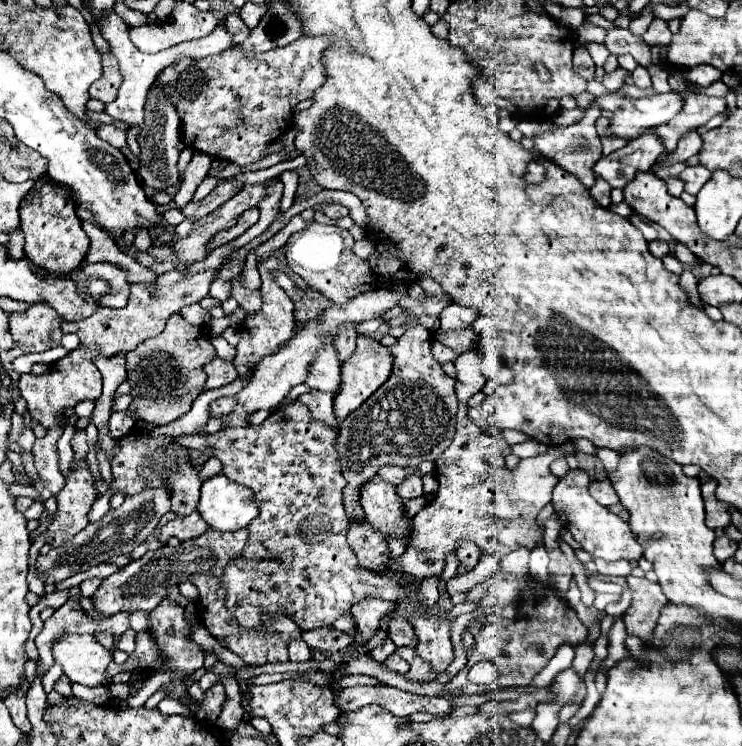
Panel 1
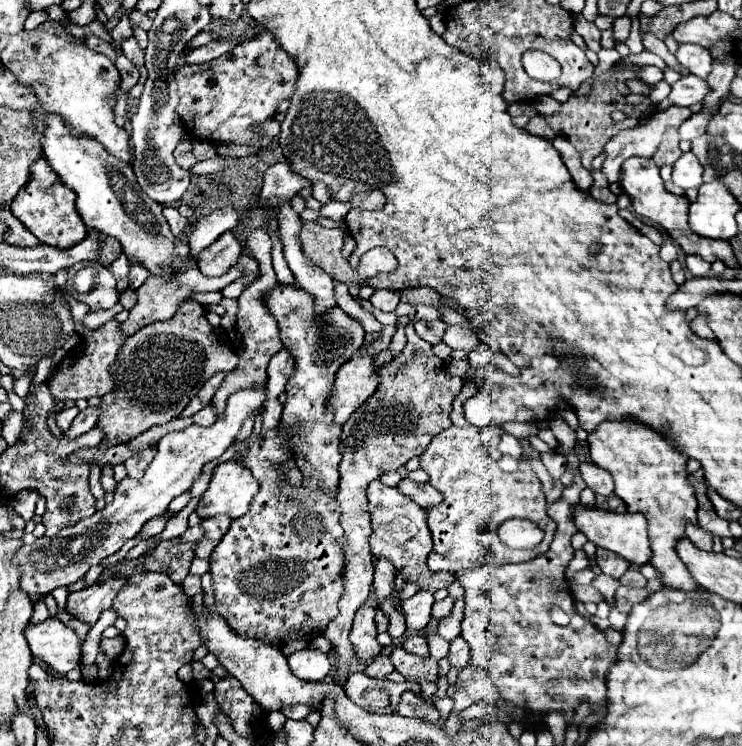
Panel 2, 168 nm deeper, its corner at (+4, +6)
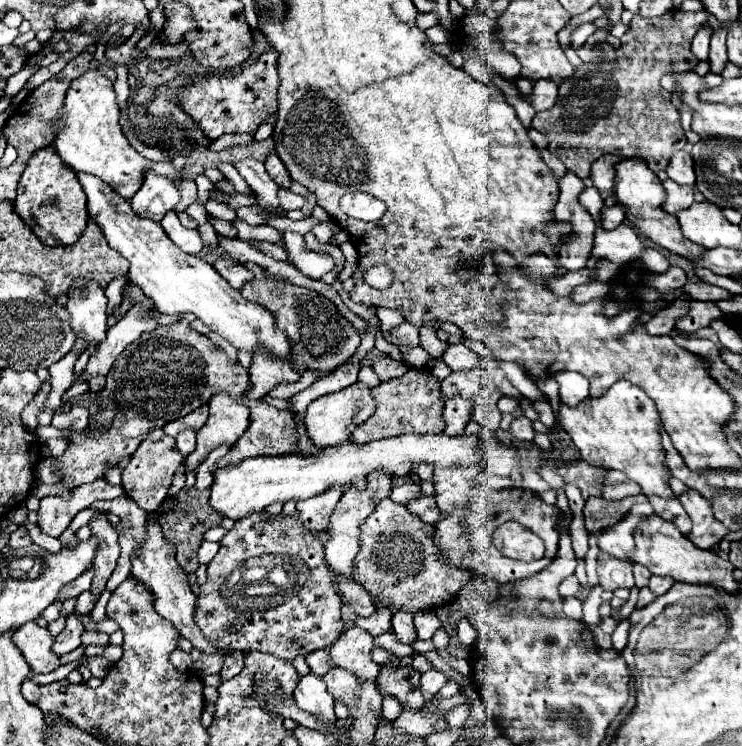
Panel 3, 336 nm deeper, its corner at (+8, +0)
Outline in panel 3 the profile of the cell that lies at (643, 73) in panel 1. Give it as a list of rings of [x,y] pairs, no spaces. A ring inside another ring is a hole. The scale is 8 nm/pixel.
[[[566,172],[566,176],[560,180],[560,200],[554,210],[556,220],[564,220],[574,226],[568,242],[558,248],[558,264],[568,272],[586,268],[594,244],[596,222],[592,220],[590,212],[578,202],[578,194],[582,190],[584,182],[576,174]]]

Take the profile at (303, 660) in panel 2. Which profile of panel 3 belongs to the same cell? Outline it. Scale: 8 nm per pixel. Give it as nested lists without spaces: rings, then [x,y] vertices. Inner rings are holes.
[[[308,674],[300,678],[294,690],[294,700],[296,706],[304,708],[304,712],[312,712],[314,716],[320,716],[324,724],[332,724],[332,720],[336,720],[334,698],[326,692],[324,680],[316,674]]]

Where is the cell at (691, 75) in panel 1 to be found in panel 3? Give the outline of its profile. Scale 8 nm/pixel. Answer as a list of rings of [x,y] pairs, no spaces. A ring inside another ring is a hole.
[[[704,24],[698,34],[692,40],[692,52],[698,56],[698,60],[706,60],[708,58],[708,44],[710,44],[710,34],[712,28],[708,24]]]

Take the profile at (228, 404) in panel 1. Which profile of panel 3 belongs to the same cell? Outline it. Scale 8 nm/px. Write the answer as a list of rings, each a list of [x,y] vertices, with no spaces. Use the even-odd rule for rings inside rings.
[[[184,430],[184,432],[176,438],[176,448],[180,450],[182,456],[192,454],[194,448],[196,448],[196,432],[194,432],[194,430]]]

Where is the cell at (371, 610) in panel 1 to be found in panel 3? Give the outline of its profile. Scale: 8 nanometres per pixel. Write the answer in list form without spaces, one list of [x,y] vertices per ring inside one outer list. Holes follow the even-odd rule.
[[[352,626],[346,632],[342,632],[342,636],[332,644],[330,658],[334,666],[352,672],[360,682],[374,680],[378,676],[380,666],[370,658],[372,648],[372,636],[362,628]]]

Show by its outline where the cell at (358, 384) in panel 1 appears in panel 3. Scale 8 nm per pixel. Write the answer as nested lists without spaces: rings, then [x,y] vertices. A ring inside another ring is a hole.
[[[356,382],[340,392],[326,394],[326,396],[320,396],[318,400],[314,400],[304,412],[304,426],[306,426],[306,432],[312,440],[312,444],[322,450],[326,446],[336,446],[340,442],[348,442],[352,430],[358,428],[360,424],[364,424],[374,414],[374,408],[376,408],[376,402],[370,394],[370,388],[366,388],[362,382]]]

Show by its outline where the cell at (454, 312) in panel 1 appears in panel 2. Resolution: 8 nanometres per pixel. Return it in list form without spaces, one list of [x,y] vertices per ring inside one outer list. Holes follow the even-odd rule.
[[[448,326],[446,332],[444,332],[444,342],[456,350],[456,348],[462,348],[462,350],[474,350],[476,344],[478,344],[478,338],[476,334],[466,328],[466,326]]]

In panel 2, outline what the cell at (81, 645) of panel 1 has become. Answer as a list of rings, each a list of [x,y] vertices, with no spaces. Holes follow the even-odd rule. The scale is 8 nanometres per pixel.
[[[48,618],[38,626],[28,626],[24,632],[32,654],[52,666],[58,674],[66,674],[80,666],[82,640],[60,620]]]

